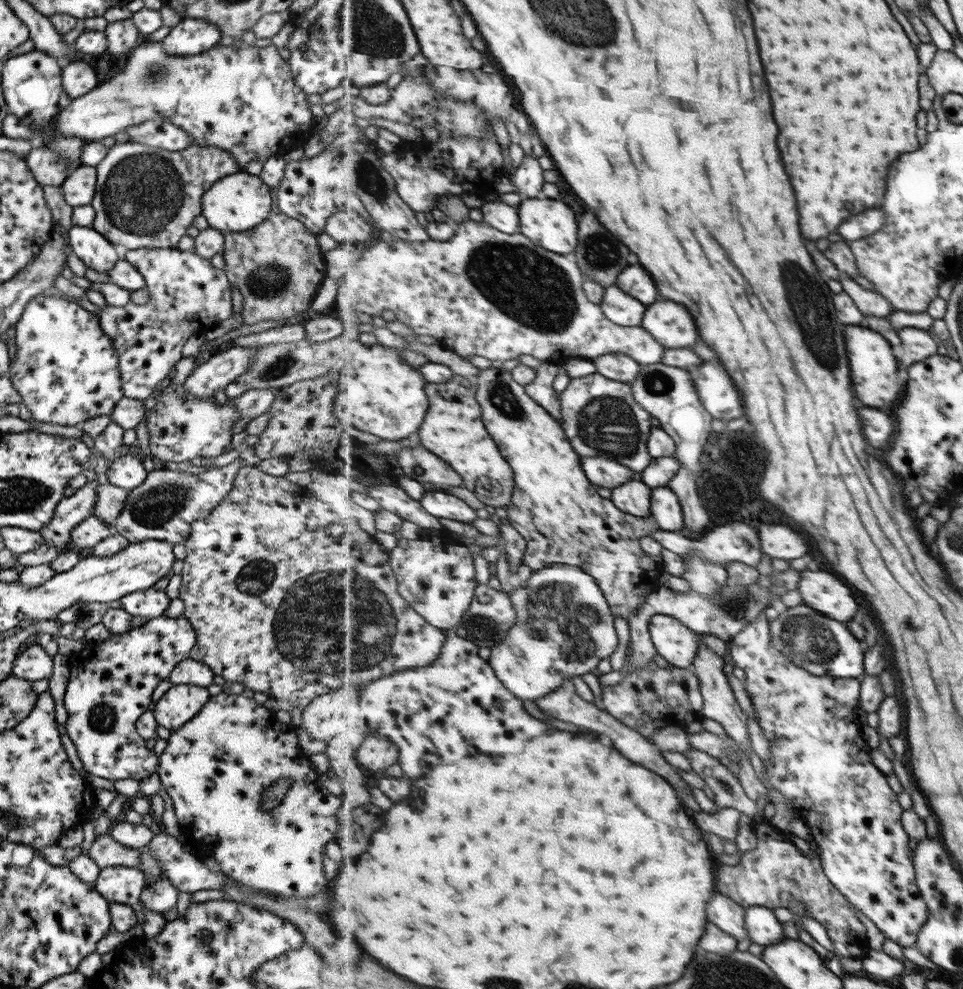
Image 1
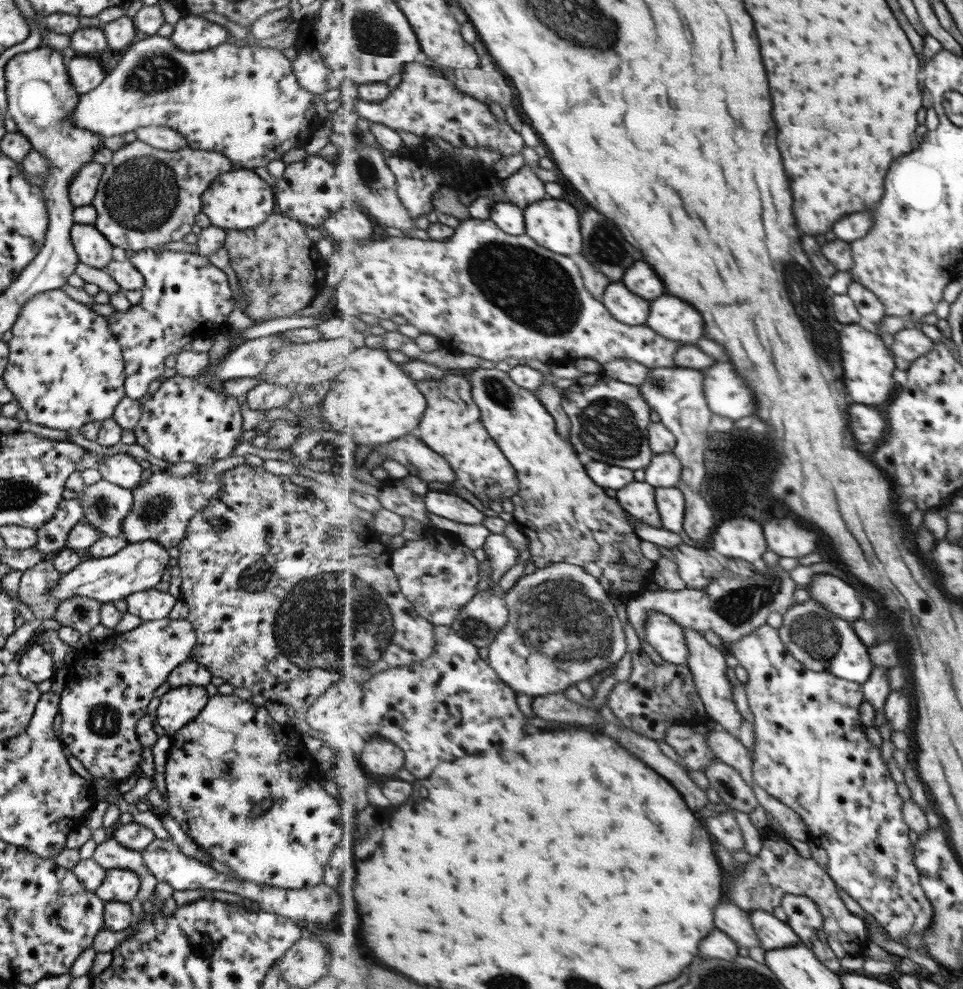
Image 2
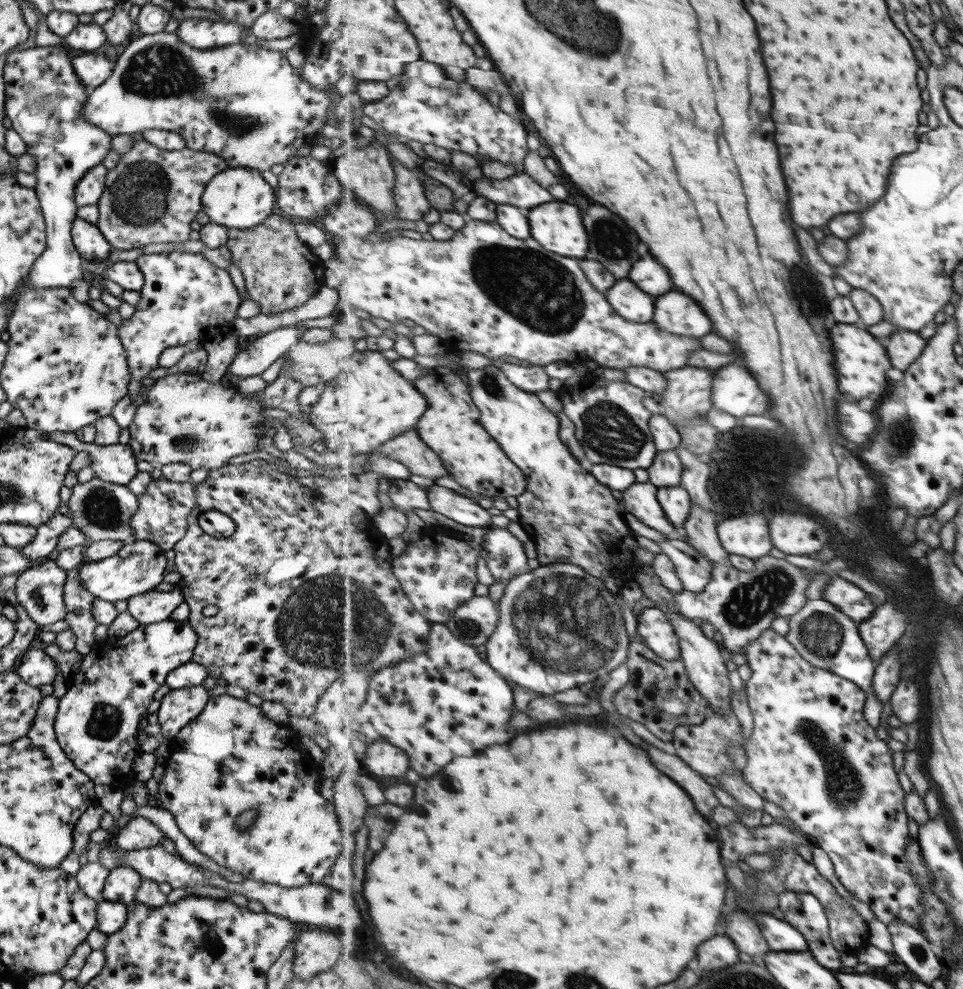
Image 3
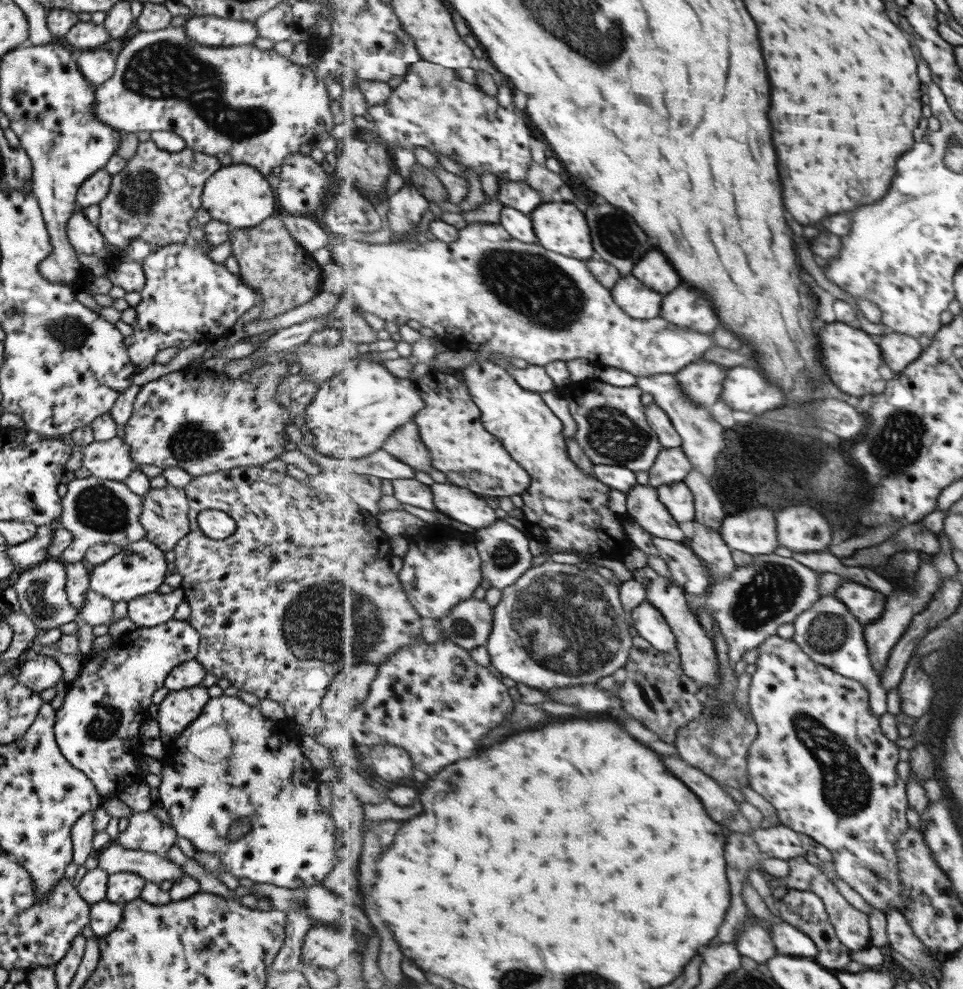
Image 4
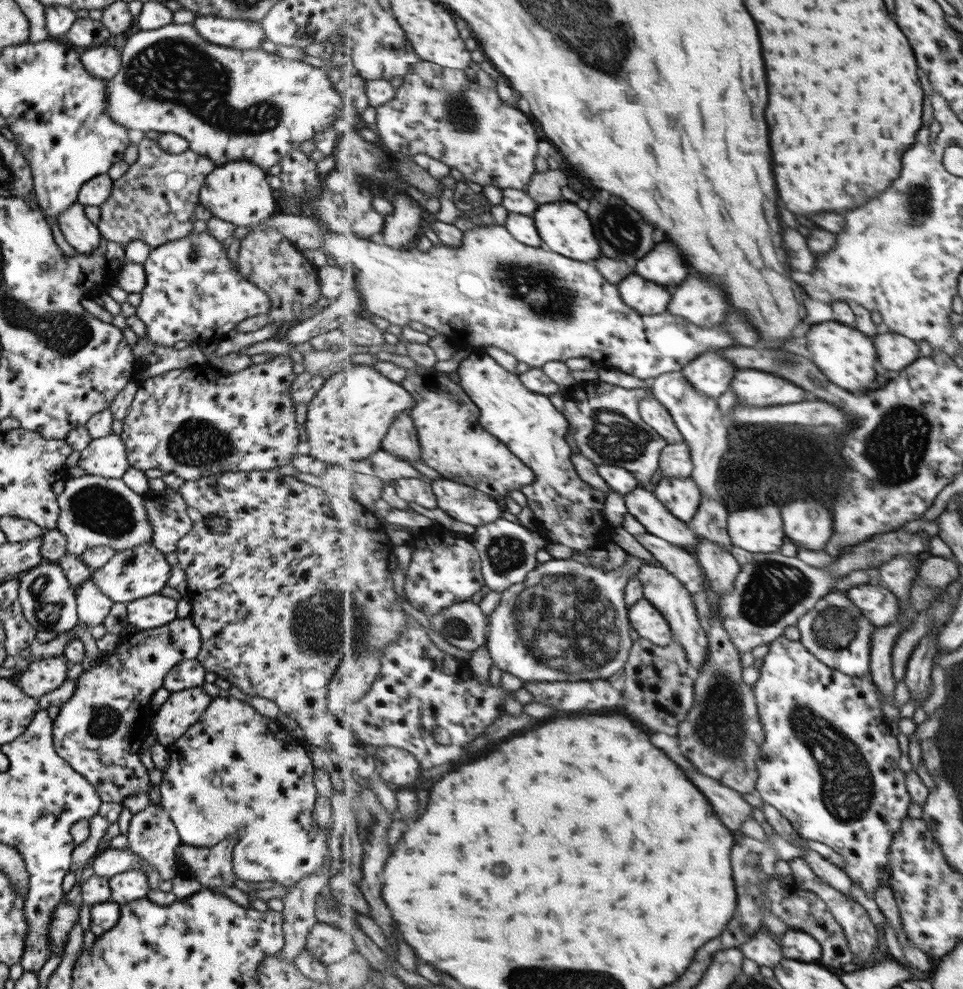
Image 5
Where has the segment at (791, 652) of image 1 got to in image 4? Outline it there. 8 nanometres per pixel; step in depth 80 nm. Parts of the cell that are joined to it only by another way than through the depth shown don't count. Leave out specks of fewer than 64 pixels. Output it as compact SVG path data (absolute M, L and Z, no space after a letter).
M837 595L822 596L811 609L799 615L793 625L793 640L798 642L815 662L863 683L870 690L870 703L875 716L887 714L888 690L883 686L882 678L873 665L866 639L866 625L851 614L851 610Z

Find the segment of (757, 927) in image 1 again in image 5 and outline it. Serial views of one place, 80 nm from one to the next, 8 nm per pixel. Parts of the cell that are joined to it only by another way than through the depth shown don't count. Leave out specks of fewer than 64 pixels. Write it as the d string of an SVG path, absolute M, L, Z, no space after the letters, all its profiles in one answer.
M787 929L777 940L782 946L783 956L787 959L813 962L813 960L821 960L823 956L823 948L818 938L808 932Z

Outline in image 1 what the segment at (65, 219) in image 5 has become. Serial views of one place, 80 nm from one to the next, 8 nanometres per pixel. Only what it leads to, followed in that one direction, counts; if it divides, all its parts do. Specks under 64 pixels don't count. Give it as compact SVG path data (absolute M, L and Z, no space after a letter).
M71 225L66 232L72 253L93 272L103 272L113 268L117 255L112 244L91 227Z

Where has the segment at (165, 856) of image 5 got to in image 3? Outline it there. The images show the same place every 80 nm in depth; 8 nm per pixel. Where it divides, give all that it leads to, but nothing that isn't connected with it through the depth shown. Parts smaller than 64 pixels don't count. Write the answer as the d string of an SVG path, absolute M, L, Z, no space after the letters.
M139 815L130 818L125 826L112 832L114 845L124 851L151 848L161 844L165 834L151 821Z

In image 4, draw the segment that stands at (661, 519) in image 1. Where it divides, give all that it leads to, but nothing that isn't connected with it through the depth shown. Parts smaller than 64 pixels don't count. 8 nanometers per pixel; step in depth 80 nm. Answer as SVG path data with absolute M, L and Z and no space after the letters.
M685 482L665 484L665 486L659 486L657 491L663 505L667 506L667 510L677 522L696 520L695 496Z

